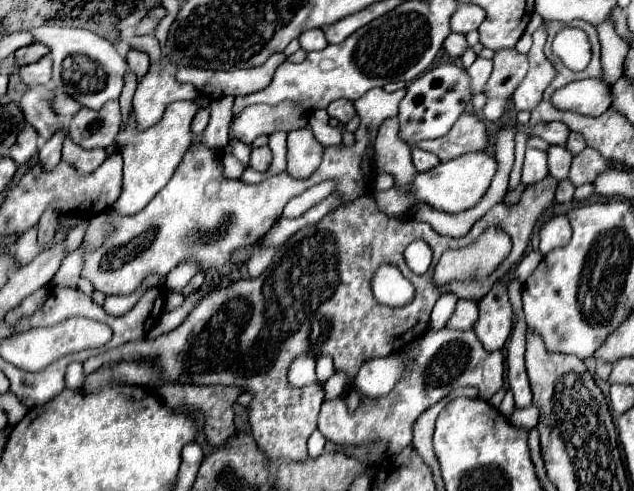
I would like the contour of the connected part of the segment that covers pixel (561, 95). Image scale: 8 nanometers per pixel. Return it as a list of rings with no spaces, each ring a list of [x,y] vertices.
[[[597,78],[575,80],[553,94],[553,104],[563,110],[601,116],[611,106],[611,86]]]

